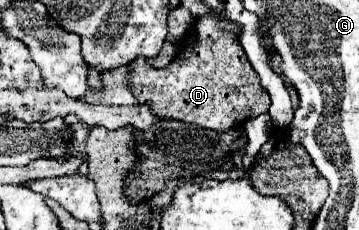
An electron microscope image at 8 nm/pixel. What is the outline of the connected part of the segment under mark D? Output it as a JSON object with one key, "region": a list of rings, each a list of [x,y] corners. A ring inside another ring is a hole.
{"region":[[[203,17],[197,19],[199,43],[185,59],[173,59],[171,65],[155,69],[143,57],[131,63],[131,89],[139,103],[147,105],[163,119],[181,119],[203,129],[229,131],[245,121],[269,111],[269,95],[263,91],[255,69],[247,61],[239,43],[241,27],[225,23],[225,19]]]}

